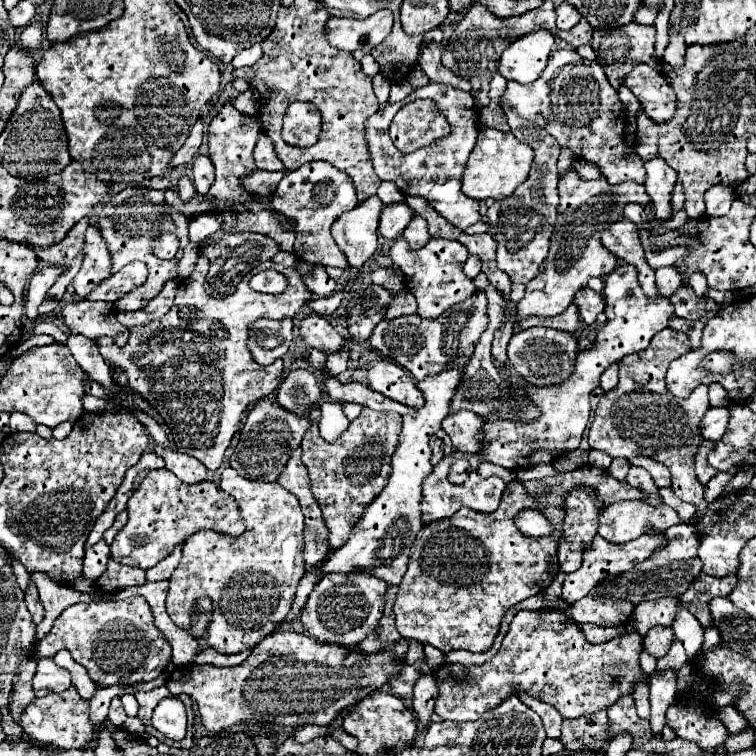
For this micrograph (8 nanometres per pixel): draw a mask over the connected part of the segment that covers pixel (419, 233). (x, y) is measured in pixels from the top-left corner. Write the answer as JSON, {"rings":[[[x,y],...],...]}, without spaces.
{"rings":[[[414,216],[408,228],[402,232],[402,238],[410,244],[410,250],[420,250],[430,240],[430,234],[426,230],[426,220],[422,216]]]}

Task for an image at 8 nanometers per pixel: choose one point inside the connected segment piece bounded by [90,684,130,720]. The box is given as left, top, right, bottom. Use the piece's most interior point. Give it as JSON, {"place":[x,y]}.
{"place":[99,705]}

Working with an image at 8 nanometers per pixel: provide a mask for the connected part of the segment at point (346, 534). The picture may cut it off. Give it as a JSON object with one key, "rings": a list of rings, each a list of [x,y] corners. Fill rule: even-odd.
{"rings":[[[362,408],[362,414],[354,422],[350,422],[348,430],[332,444],[320,438],[318,416],[318,410],[312,412],[312,426],[302,438],[302,462],[310,474],[312,494],[322,508],[326,526],[330,528],[328,544],[332,544],[332,550],[336,550],[348,542],[356,522],[388,482],[390,456],[396,448],[402,416],[394,412],[376,412]]]}

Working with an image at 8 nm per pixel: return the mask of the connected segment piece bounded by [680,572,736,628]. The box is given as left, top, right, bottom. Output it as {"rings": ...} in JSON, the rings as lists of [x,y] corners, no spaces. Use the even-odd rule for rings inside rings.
{"rings":[[[700,574],[692,586],[682,594],[682,604],[702,622],[704,628],[714,626],[714,618],[710,614],[710,600],[716,596],[728,596],[736,588],[736,576],[714,578],[708,574]]]}

